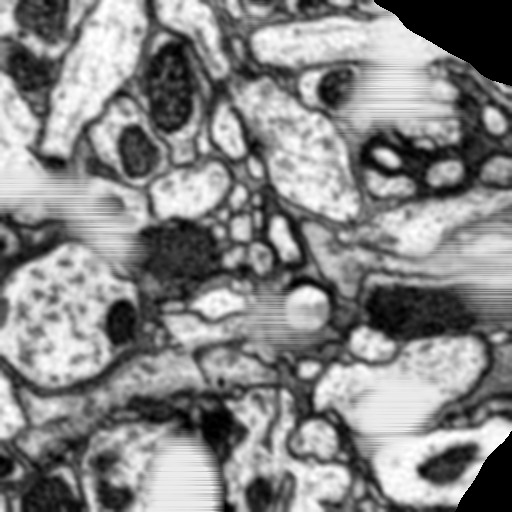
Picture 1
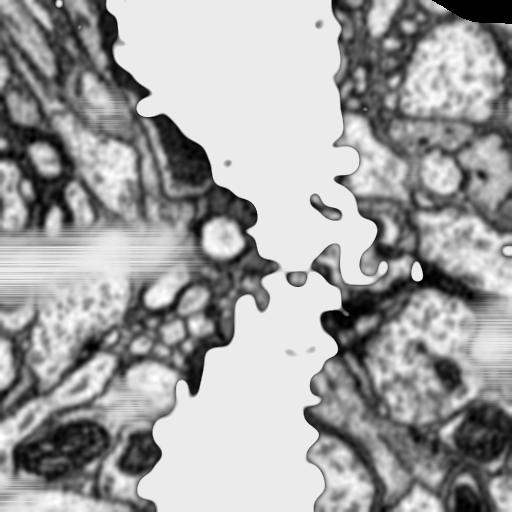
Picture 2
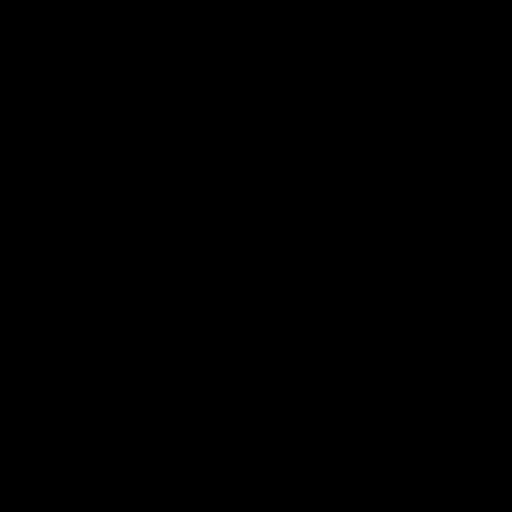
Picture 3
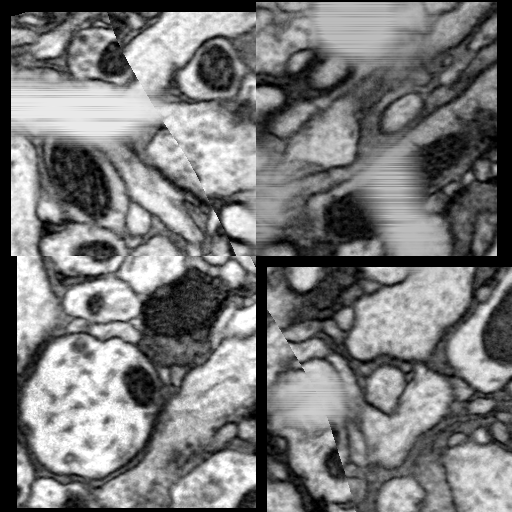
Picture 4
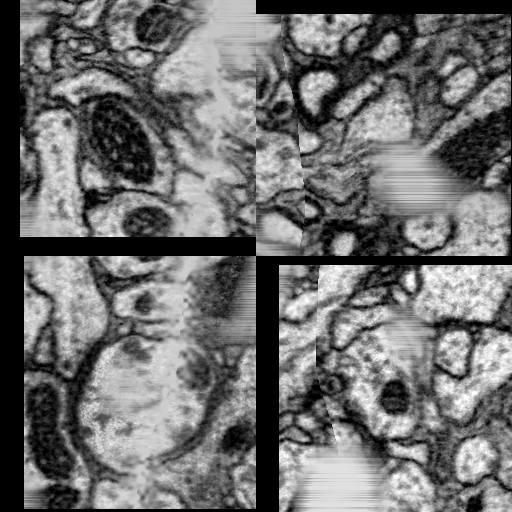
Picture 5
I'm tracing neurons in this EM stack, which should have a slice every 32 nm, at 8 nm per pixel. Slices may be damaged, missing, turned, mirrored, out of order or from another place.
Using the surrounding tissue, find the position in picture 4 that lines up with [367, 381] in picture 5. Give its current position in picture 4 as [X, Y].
[311, 444]

